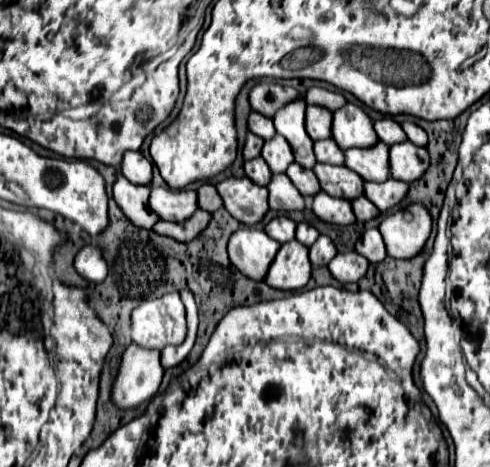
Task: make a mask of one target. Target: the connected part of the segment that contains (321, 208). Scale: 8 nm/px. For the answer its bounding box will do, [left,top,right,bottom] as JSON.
[312,192,356,226]

